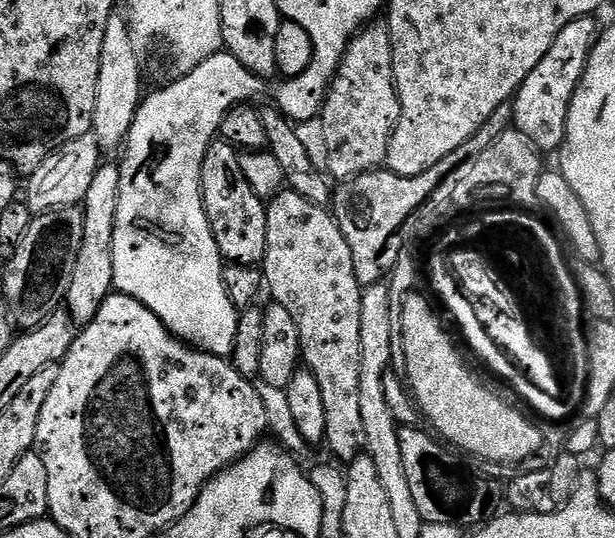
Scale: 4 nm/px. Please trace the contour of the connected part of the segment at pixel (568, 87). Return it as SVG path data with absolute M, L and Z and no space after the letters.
M593 16L571 20L571 24L567 24L567 28L559 32L559 36L555 36L555 44L551 44L547 56L543 56L543 60L535 64L531 76L523 80L523 84L512 99L513 126L523 136L530 138L538 151L557 152L565 142L569 105L575 96L577 86L583 80L589 54L599 37L597 20Z

